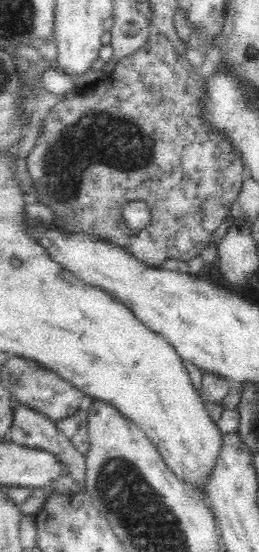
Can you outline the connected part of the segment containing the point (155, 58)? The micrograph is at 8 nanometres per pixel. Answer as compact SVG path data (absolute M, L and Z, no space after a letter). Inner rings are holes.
M152 31L146 42L133 52L119 60L112 72L106 74L91 86L87 86L75 93L61 97L43 118L40 134L34 147L26 157L27 170L36 189L37 201L48 206L53 216L54 225L51 228L60 230L66 235L85 233L95 239L114 244L129 253L132 257L144 262L148 267L159 268L164 260L176 259L189 261L199 256L201 251L211 242L212 234L222 225L229 213L229 209L237 207L238 193L242 190L242 159L238 147L234 147L232 139L224 135L224 131L212 131L204 125L202 119L202 100L206 94L206 82L200 74L199 68L188 63L187 59L175 51L174 46L166 37ZM140 200L147 204L151 222L142 230L131 230L122 217L124 204Z

